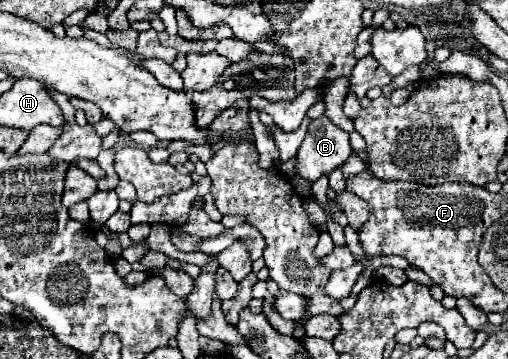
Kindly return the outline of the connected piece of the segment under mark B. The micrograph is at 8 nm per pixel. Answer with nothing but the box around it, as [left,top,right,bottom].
[297,116,351,182]

